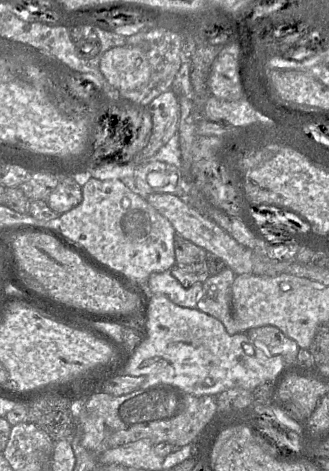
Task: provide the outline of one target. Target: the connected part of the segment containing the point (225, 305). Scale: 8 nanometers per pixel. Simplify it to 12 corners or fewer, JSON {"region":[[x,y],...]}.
{"region":[[225,267],[202,283],[196,309],[239,333],[232,316],[235,273]]}

